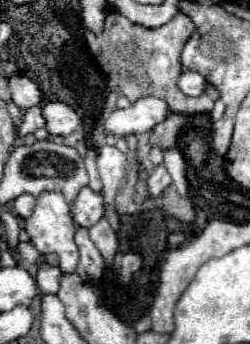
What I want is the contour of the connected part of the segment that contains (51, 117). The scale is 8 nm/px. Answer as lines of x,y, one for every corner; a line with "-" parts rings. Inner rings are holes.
47,101
43,107
43,117
45,117
45,129
51,135
65,137
81,125
79,115
67,103
61,101

